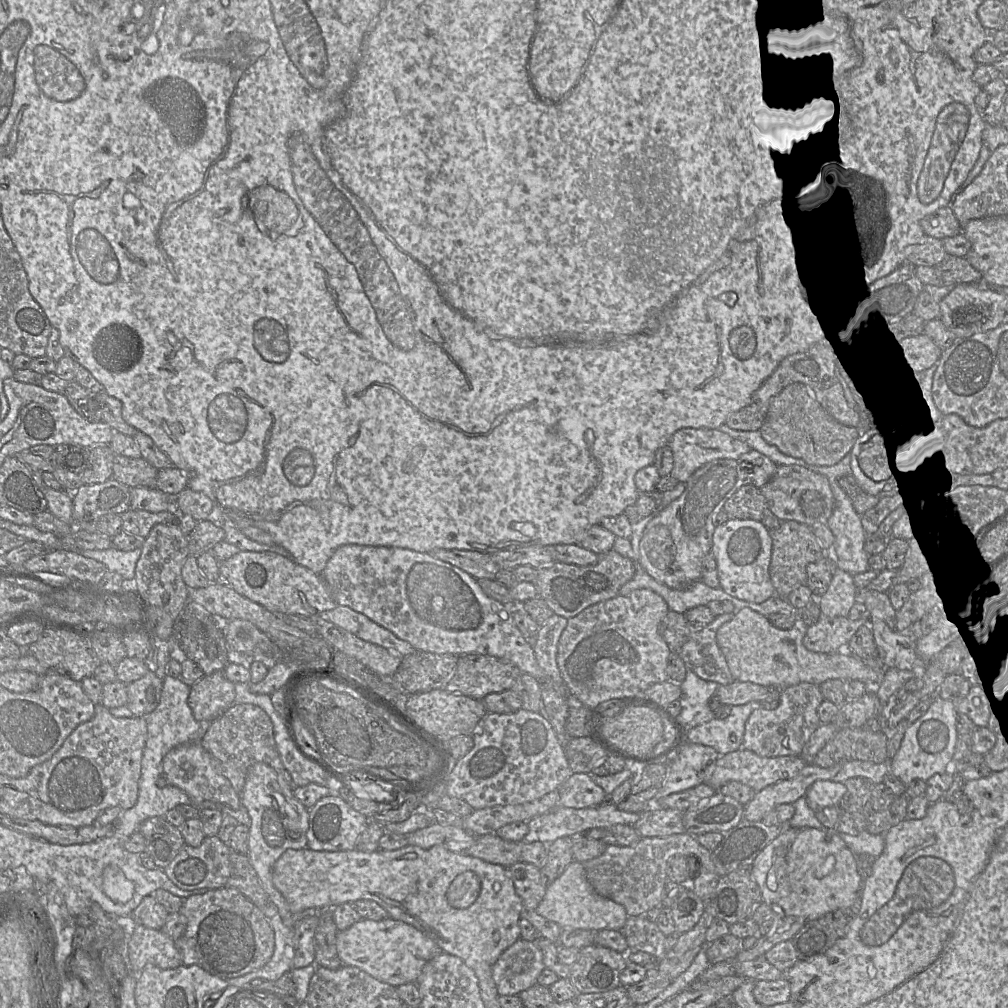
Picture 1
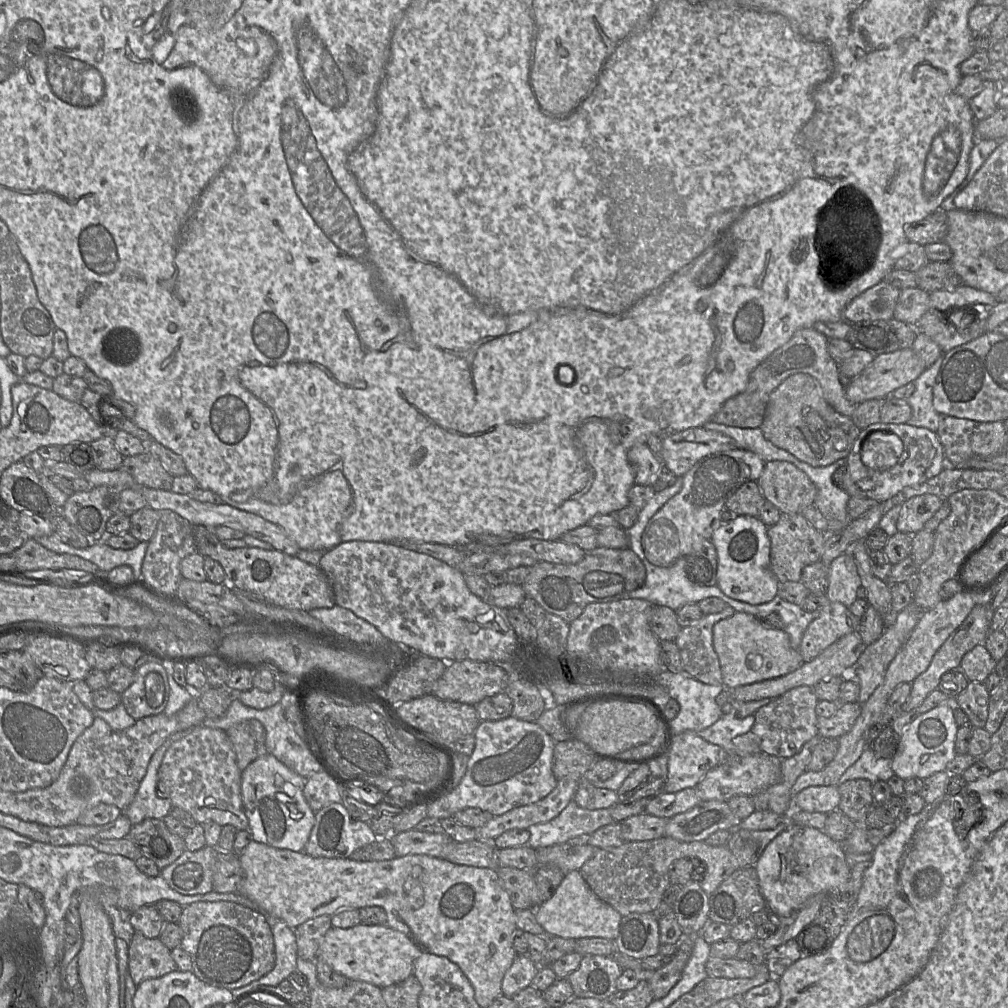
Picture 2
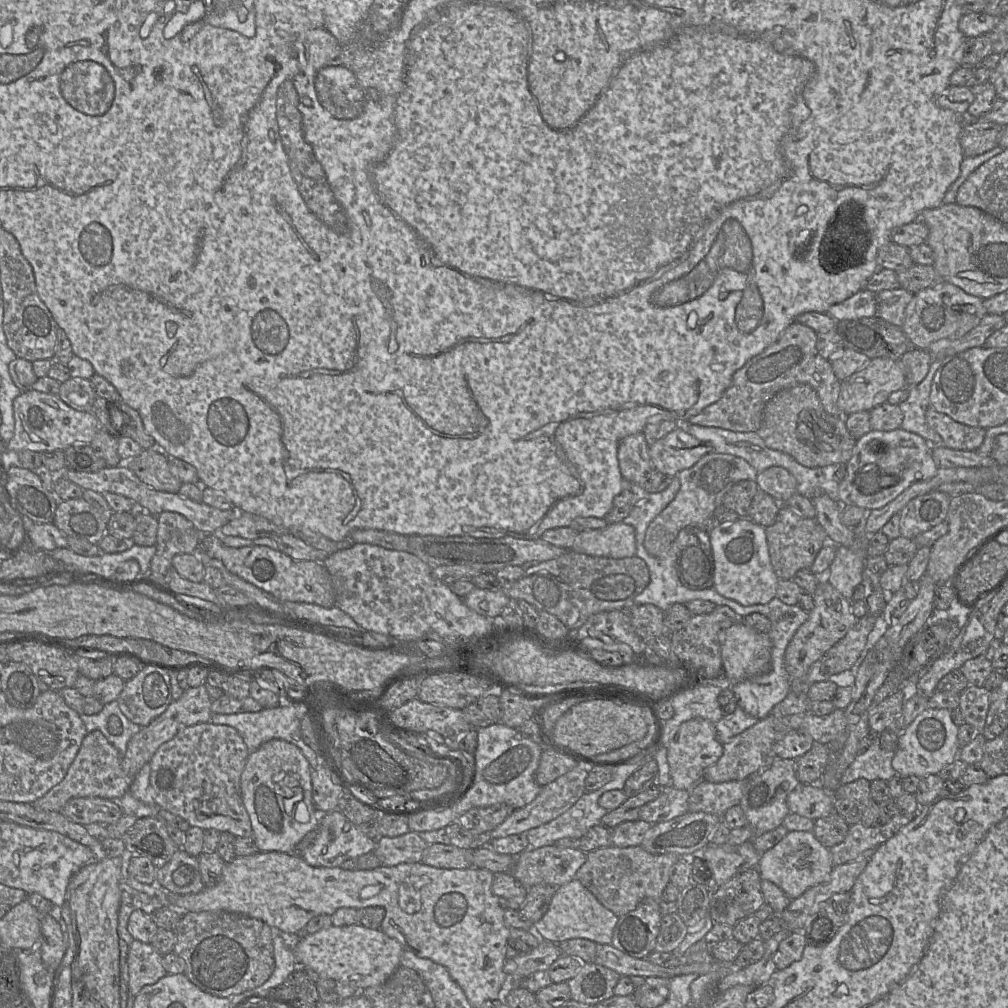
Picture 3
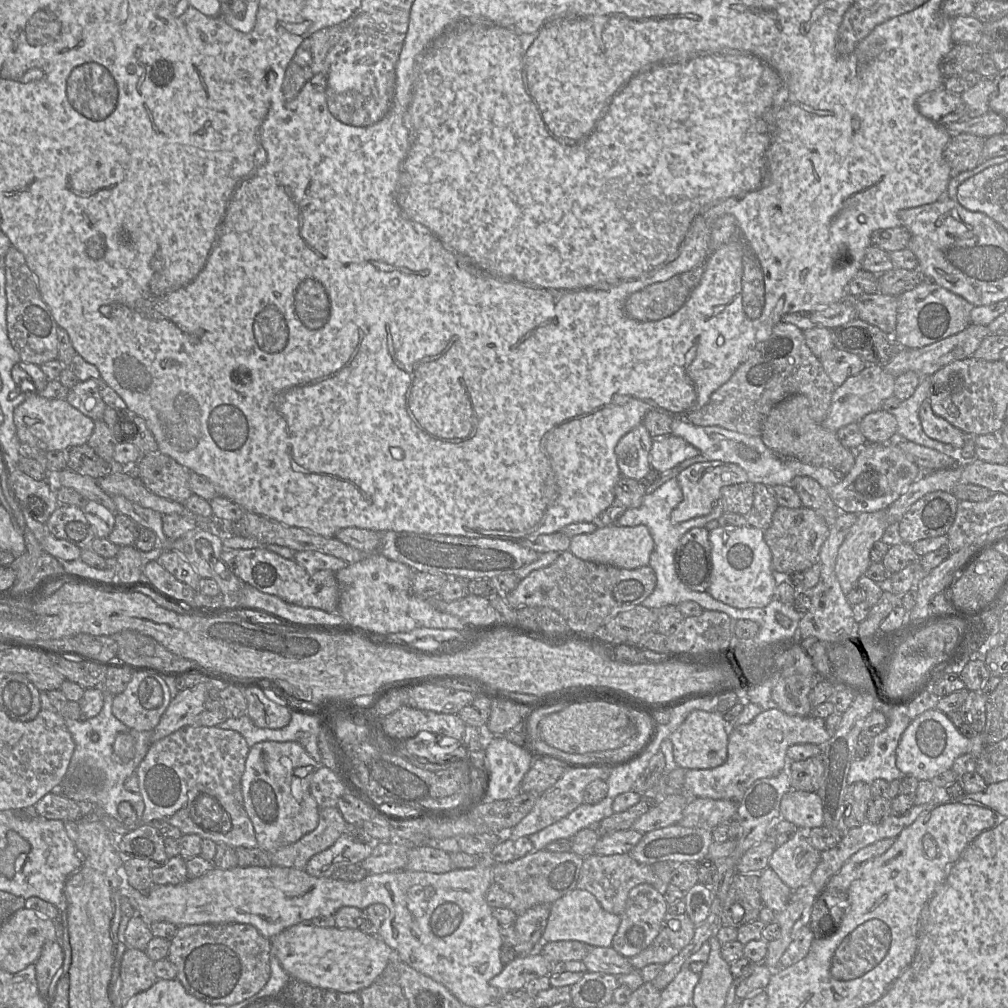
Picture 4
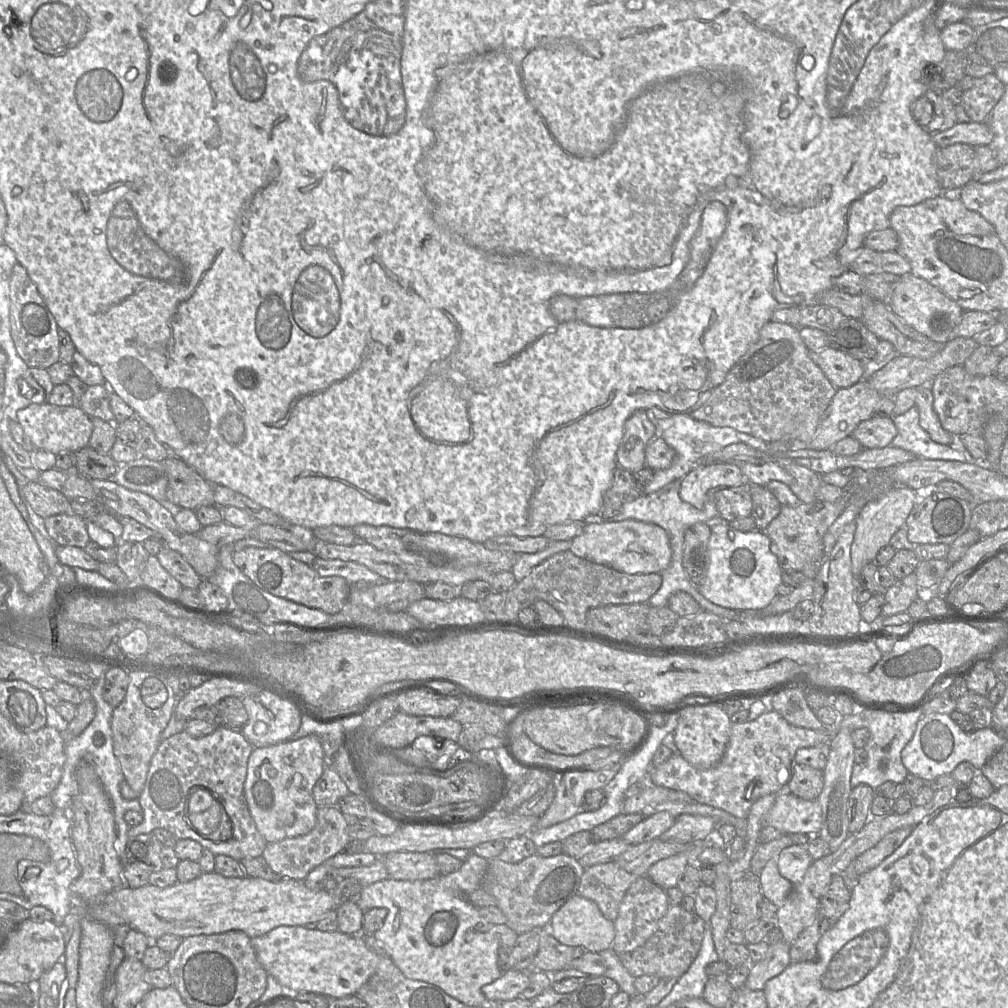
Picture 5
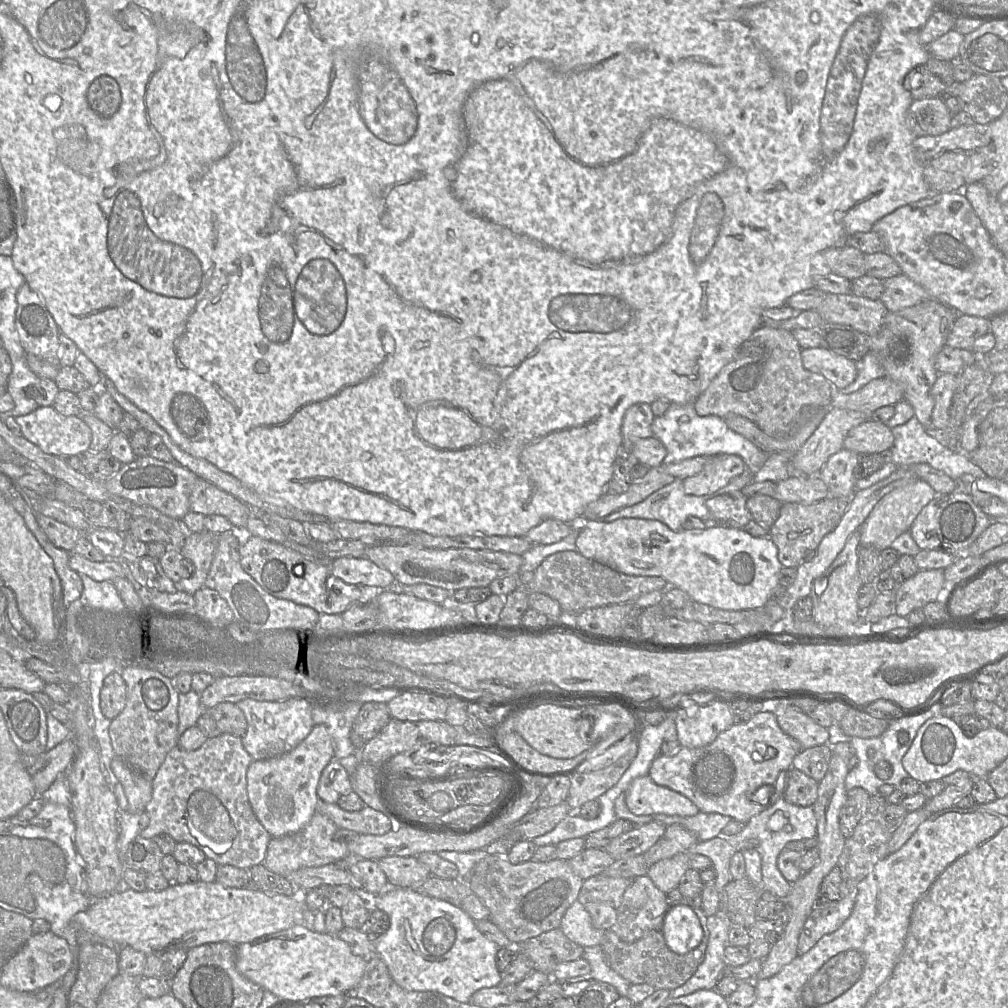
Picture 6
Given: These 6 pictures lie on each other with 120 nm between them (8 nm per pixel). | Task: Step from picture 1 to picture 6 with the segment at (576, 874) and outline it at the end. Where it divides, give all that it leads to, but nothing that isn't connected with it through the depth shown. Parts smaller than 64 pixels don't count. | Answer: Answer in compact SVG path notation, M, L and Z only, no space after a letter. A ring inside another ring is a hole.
M578 900L566 910L559 928L583 948L600 946L606 932L593 926L590 914Z

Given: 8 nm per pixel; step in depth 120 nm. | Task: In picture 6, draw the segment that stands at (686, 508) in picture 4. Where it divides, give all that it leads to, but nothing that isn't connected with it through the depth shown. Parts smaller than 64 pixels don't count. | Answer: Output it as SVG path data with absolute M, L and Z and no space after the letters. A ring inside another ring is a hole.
M724 454L710 457L698 474L683 480L684 491L691 496L710 495L725 487L745 469L746 464L738 455Z

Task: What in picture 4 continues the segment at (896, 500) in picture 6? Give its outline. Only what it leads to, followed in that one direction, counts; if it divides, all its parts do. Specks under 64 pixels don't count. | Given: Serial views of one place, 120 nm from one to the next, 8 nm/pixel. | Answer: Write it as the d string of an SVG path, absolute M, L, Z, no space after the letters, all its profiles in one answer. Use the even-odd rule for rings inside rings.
M887 510L860 513L857 521L839 548L835 573L841 589L847 595L858 586L858 580L870 566L870 551L882 539L888 527Z

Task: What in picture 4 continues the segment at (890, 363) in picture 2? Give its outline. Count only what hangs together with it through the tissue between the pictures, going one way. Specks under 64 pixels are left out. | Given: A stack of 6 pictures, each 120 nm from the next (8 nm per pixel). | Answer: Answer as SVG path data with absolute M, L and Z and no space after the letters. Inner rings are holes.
M869 364L859 374L848 377L833 392L827 416L822 422L823 427L837 432L840 428L859 422L867 414L881 409L883 401L894 395L895 380L896 377L879 364Z

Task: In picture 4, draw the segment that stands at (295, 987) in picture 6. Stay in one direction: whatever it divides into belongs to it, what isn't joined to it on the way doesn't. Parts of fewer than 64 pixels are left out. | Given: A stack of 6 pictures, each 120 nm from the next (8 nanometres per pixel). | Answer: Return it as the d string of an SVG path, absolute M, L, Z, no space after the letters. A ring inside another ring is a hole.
M296 924L269 940L273 953L290 977L302 980L321 990L334 990L342 993L359 993L369 987L384 971L393 951L380 937L367 935L358 928L320 928Z

